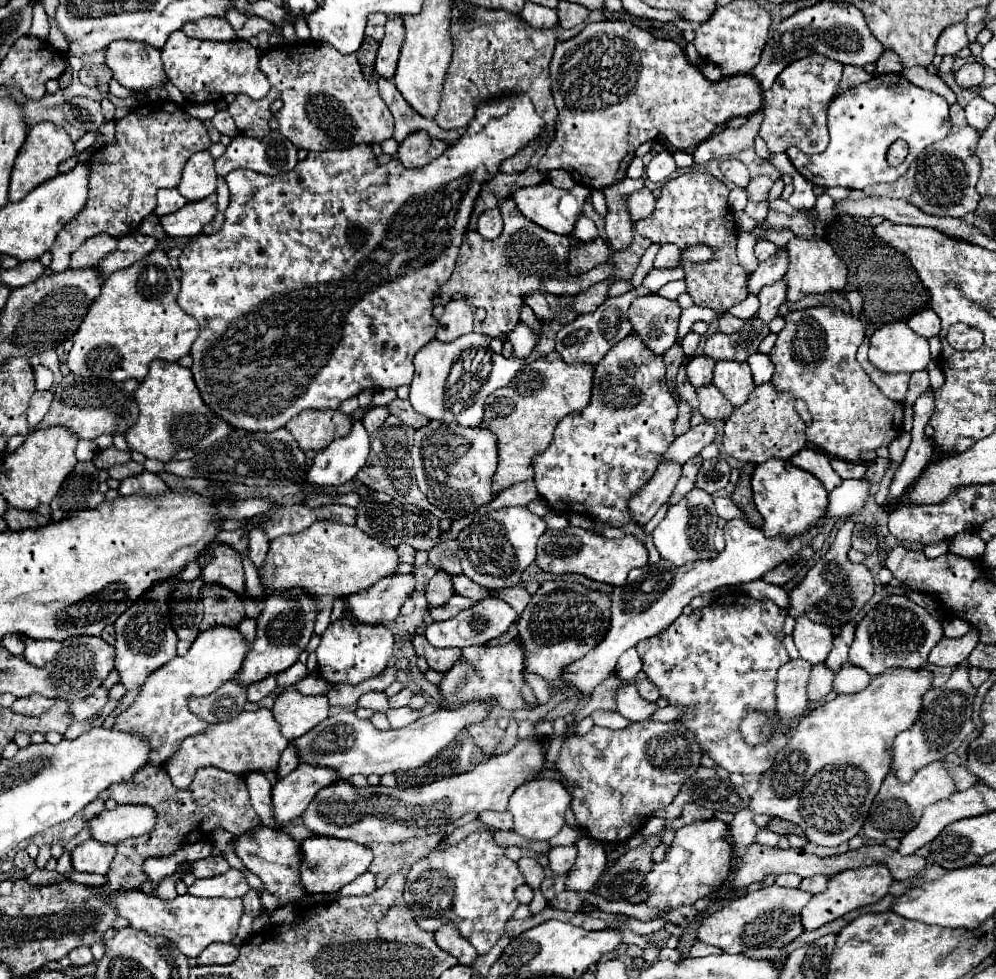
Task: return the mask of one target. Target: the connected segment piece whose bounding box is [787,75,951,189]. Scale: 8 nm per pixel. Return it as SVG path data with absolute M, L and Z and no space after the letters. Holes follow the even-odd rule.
M877 75L869 83L837 95L829 105L827 125L831 141L823 153L799 155L797 147L789 147L787 155L809 183L847 189L897 181L925 147L941 141L951 129L949 103L933 91L915 87L903 75ZM897 139L907 141L909 155L899 167L891 167L887 163L887 151Z

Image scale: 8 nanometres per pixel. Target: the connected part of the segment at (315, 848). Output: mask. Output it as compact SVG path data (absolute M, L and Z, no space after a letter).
M307 837L301 843L303 849L303 865L301 865L301 881L307 889L307 893L331 893L331 891L339 891L343 885L351 883L355 877L359 877L361 873L367 871L373 853L369 847L353 843L353 841L343 841L343 839L335 839L335 837Z

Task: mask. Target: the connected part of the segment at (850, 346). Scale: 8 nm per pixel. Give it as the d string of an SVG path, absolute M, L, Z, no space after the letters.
M813 307L805 311L795 311L785 317L785 327L777 335L775 347L769 353L775 363L773 387L781 393L791 393L797 399L807 403L811 413L811 423L805 429L807 441L819 449L823 449L831 457L839 457L845 461L859 461L861 453L877 451L879 447L889 447L903 431L903 405L887 399L865 373L865 369L857 361L857 349L863 343L865 329L859 319L849 313L831 309L831 307Z

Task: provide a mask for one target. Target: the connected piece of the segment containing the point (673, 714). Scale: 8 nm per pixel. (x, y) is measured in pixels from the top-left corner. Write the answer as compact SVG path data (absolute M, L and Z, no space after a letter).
M663 707L663 709L657 709L657 713L653 713L651 715L651 719L653 721L671 721L671 719L677 719L679 715L681 715L683 711L681 709L677 709L677 707Z

